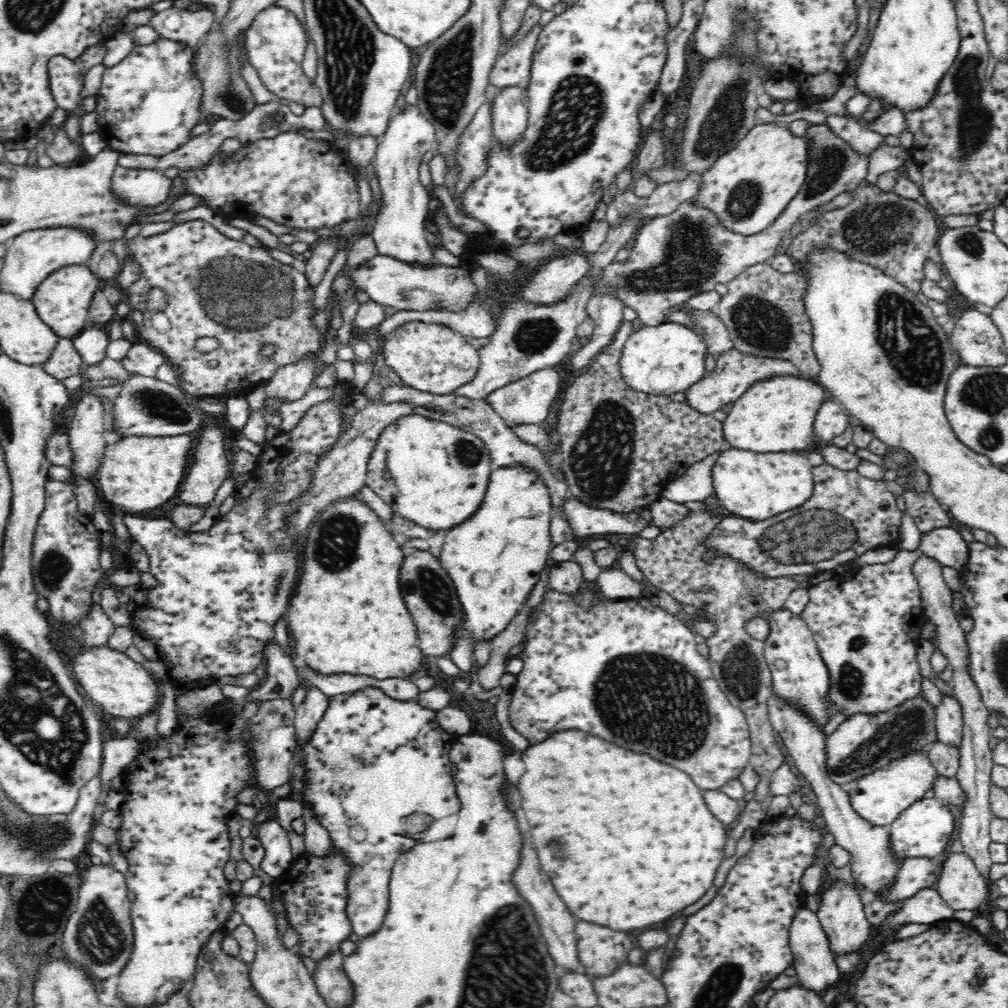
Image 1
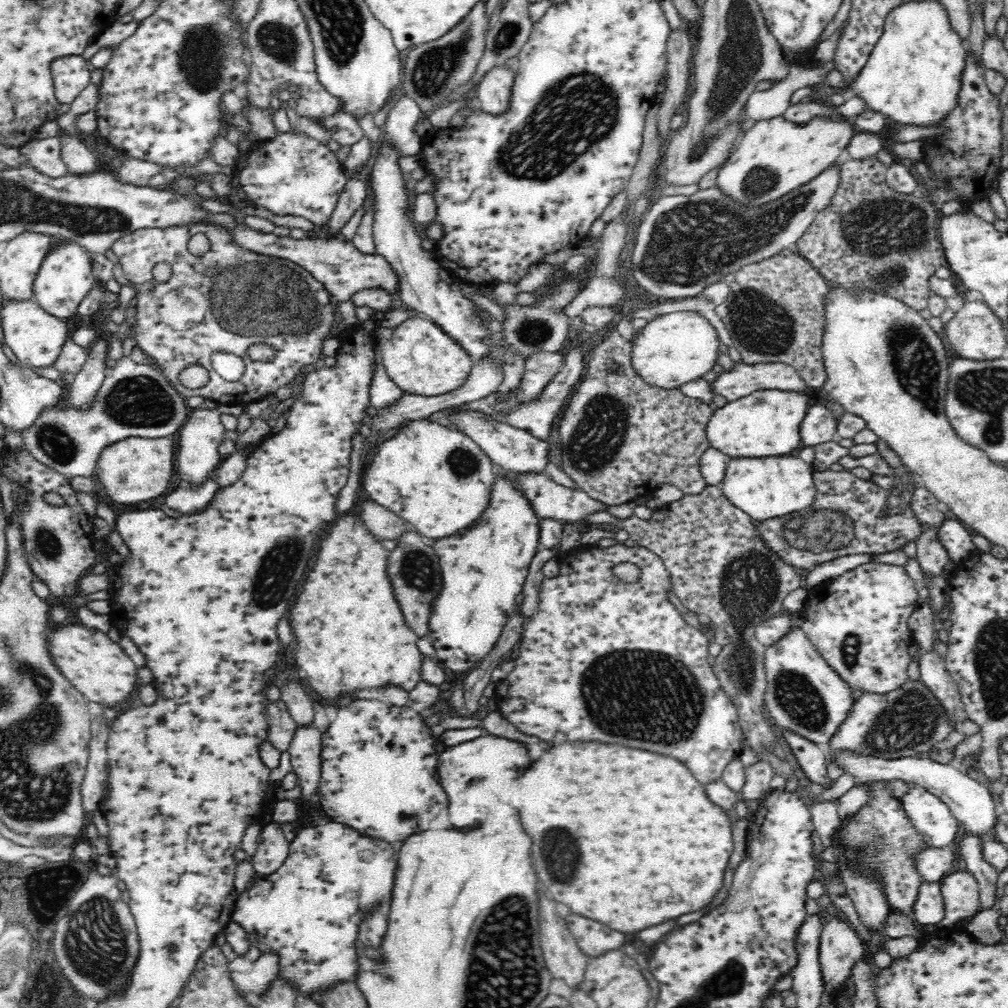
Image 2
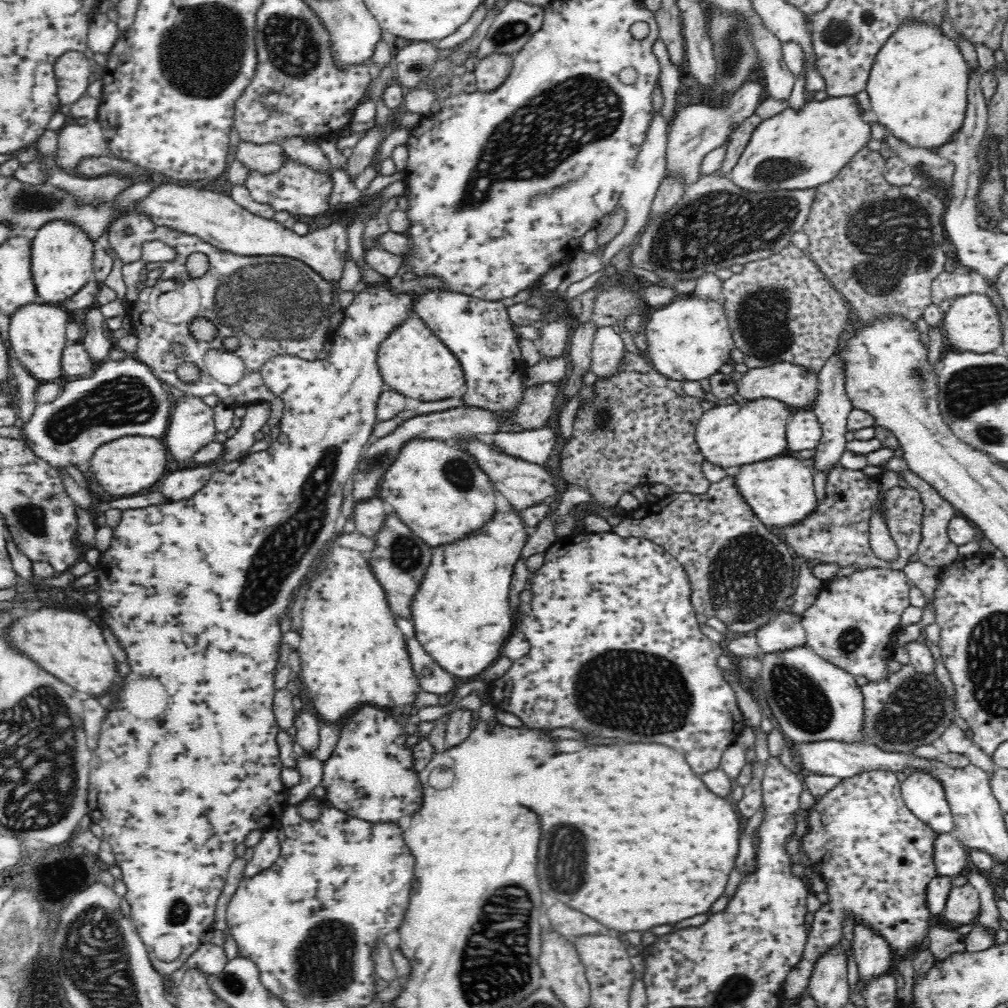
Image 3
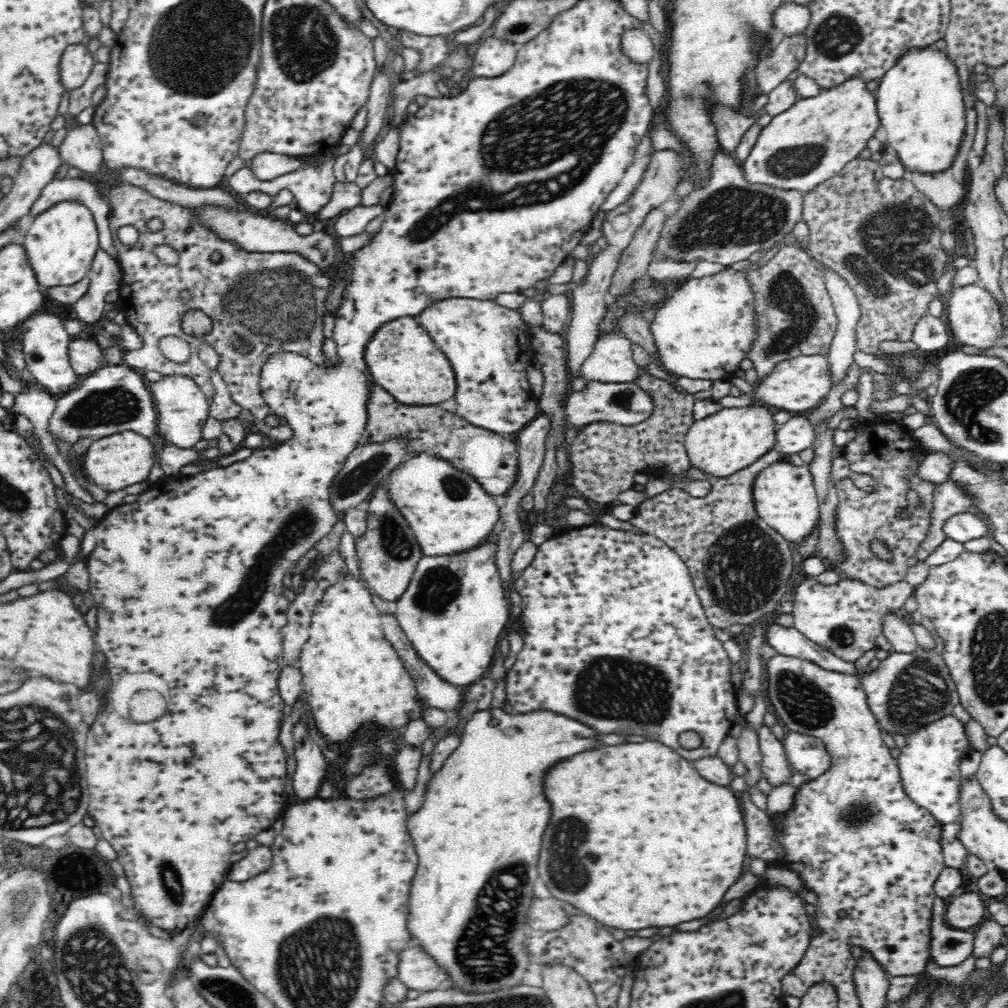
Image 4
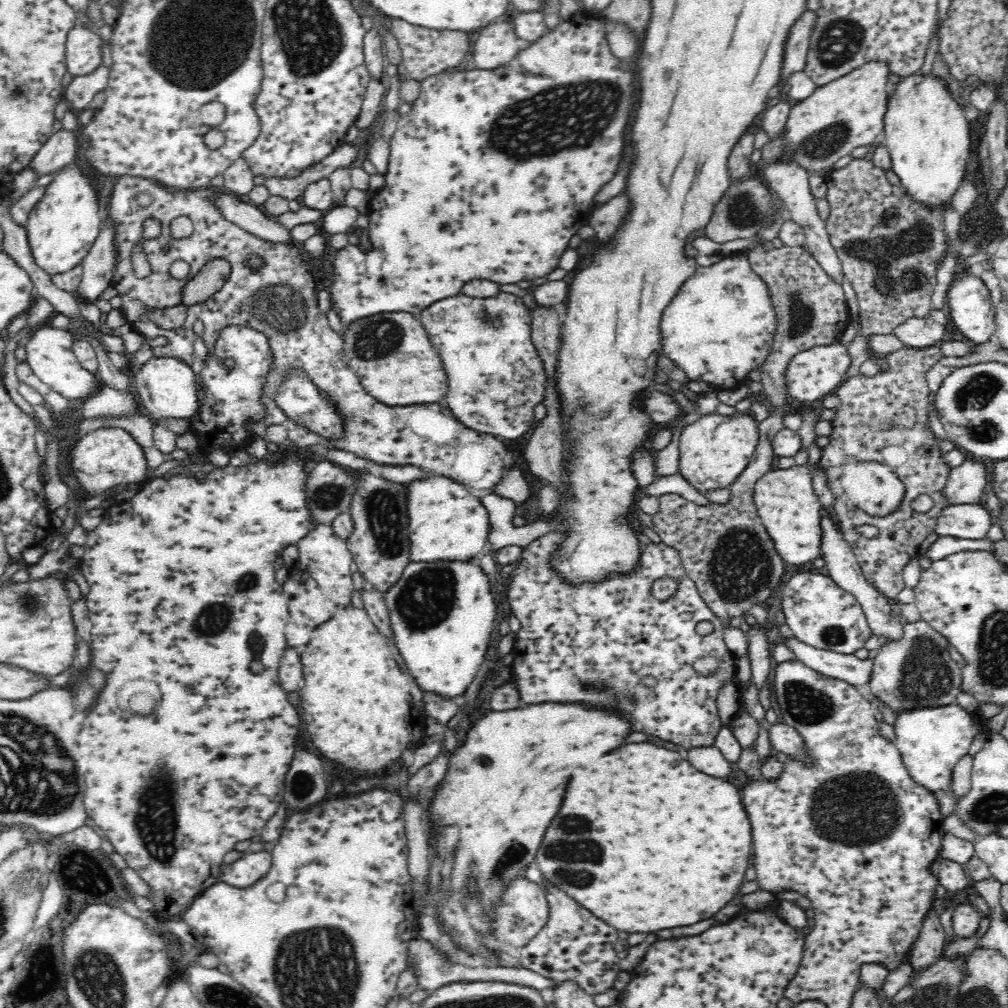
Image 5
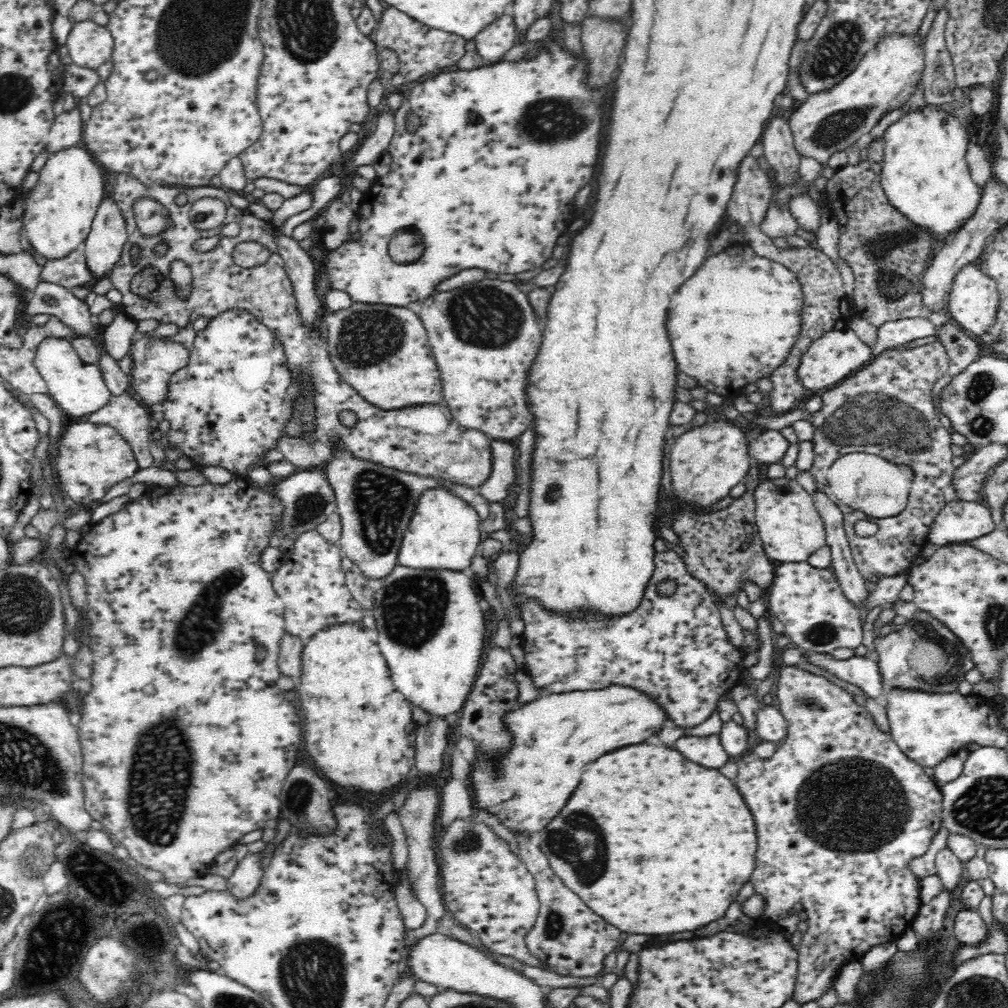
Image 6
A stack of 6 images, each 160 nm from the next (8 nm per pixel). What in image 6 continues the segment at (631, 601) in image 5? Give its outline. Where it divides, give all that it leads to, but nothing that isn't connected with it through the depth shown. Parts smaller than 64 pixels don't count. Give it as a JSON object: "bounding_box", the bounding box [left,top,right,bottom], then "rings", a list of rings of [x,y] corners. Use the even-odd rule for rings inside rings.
{"bounding_box":[518,550,746,728],"rings":[[[672,550],[658,552],[656,559],[654,559],[656,566],[653,578],[645,594],[645,599],[642,600],[642,604],[638,606],[637,611],[630,612],[629,615],[622,616],[620,619],[602,619],[602,616],[590,614],[582,616],[582,619],[579,620],[566,620],[542,611],[537,604],[520,604],[518,614],[525,624],[525,630],[520,636],[526,660],[523,671],[528,672],[530,678],[534,679],[536,686],[542,688],[543,692],[546,694],[552,695],[573,690],[599,689],[611,684],[630,685],[641,689],[642,692],[649,693],[650,696],[656,697],[658,703],[664,705],[664,708],[666,708],[668,714],[670,714],[670,718],[674,718],[676,724],[682,724],[682,726],[690,726],[690,728],[692,728],[704,722],[713,714],[714,710],[717,709],[718,700],[742,681],[743,671],[746,669],[743,663],[744,652],[738,649],[737,645],[734,645],[733,641],[730,640],[716,598],[702,580],[698,580],[690,574],[686,563],[682,559],[682,557],[676,554],[676,552],[672,552]],[[664,580],[670,580],[670,582],[676,584],[676,588],[674,588],[674,592],[672,592],[670,596],[662,596],[662,594],[660,594],[660,584],[662,584]]]}

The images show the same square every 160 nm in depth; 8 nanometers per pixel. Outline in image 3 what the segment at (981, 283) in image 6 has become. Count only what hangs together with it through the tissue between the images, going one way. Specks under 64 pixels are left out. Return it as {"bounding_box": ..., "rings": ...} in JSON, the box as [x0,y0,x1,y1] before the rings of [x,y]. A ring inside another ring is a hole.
{"bounding_box":[942,292,1002,353],"rings":[[[969,292],[958,295],[951,301],[950,307],[943,316],[942,331],[955,350],[972,351],[977,353],[995,352],[1002,345],[1002,314],[990,296]]]}

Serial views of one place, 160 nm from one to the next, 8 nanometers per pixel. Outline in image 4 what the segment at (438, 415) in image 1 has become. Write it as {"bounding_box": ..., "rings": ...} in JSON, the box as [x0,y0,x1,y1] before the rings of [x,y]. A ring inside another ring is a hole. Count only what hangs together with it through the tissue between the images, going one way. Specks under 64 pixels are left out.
{"bounding_box":[566,380,654,428],"rings":[[[590,380],[584,392],[571,391],[566,406],[566,421],[570,428],[596,422],[634,426],[648,420],[651,414],[654,414],[654,397],[635,382],[615,383]]]}

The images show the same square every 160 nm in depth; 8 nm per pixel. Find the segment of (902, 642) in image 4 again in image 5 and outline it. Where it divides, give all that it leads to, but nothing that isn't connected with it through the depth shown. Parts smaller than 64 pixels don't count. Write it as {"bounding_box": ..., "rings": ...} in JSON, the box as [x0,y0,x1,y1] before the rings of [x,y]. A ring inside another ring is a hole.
{"bounding_box":[821,511,903,640],"rings":[[[821,511],[822,518],[822,529],[823,529],[823,542],[822,542],[822,558],[825,561],[824,567],[828,571],[828,576],[834,580],[835,584],[838,584],[845,592],[856,598],[856,601],[861,604],[867,623],[871,628],[873,634],[880,637],[882,640],[898,640],[902,634],[903,626],[898,621],[893,620],[893,613],[890,608],[890,600],[884,595],[881,595],[879,591],[874,588],[872,584],[867,582],[867,579],[863,575],[863,572],[858,565],[858,562],[854,559],[854,555],[850,551],[850,546],[844,541],[843,533],[840,533],[834,525],[834,521],[828,517],[828,515]]]}

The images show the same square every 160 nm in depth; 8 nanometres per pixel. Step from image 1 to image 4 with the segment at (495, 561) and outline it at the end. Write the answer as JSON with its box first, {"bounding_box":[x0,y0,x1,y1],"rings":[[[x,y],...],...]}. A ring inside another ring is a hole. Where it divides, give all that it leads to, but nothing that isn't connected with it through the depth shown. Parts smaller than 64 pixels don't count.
{"bounding_box":[393,536,510,687],"rings":[[[490,536],[486,543],[460,556],[422,556],[416,563],[406,592],[393,604],[395,617],[418,659],[452,687],[472,685],[493,665],[498,636],[508,620],[510,609],[505,597],[507,586],[503,586],[497,574],[494,552],[496,540]]]}

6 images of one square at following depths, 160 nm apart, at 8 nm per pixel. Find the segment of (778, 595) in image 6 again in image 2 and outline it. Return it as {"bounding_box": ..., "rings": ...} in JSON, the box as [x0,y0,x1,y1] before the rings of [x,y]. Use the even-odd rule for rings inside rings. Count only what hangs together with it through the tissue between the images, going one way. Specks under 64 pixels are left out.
{"bounding_box":[801,562,922,694],"rings":[[[868,562],[845,572],[834,581],[810,589],[801,610],[805,637],[814,645],[818,655],[853,689],[867,693],[884,694],[904,684],[912,658],[908,648],[914,639],[907,624],[910,613],[922,603],[915,582],[904,567]]]}

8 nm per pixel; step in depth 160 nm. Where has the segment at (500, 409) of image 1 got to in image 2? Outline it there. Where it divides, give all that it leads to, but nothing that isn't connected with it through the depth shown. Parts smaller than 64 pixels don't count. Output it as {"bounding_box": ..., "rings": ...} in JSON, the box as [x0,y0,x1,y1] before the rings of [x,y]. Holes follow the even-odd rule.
{"bounding_box":[508,351,564,402],"rings":[[[538,351],[525,359],[525,371],[520,385],[508,392],[517,402],[535,397],[562,368],[564,354],[560,351]]]}

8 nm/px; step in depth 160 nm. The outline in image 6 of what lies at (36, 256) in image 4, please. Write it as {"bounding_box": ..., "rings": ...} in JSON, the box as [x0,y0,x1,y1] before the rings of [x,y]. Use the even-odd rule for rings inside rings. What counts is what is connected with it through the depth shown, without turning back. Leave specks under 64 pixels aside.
{"bounding_box":[24,143,105,259],"rings":[[[83,143],[49,153],[46,164],[38,172],[36,186],[24,198],[24,235],[37,254],[55,259],[83,247],[105,195],[104,174],[104,167]]]}

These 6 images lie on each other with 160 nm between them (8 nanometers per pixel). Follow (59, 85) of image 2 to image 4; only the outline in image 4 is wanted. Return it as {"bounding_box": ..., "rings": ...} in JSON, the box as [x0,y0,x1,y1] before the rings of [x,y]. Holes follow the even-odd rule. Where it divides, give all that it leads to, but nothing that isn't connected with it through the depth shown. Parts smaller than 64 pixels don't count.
{"bounding_box":[60,41,96,92],"rings":[[[87,41],[70,44],[62,56],[60,64],[61,82],[68,92],[84,84],[94,69],[96,60],[94,60],[88,47]]]}

